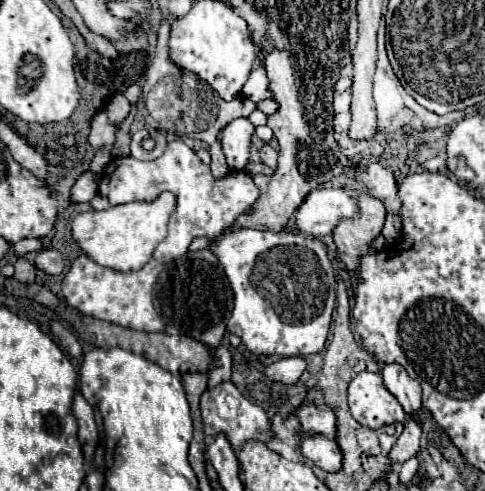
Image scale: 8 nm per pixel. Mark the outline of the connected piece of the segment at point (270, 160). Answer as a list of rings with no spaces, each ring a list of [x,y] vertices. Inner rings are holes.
[[[263,145],[263,149],[261,149],[261,161],[265,165],[269,165],[271,169],[275,169],[277,167],[277,151],[271,145]]]

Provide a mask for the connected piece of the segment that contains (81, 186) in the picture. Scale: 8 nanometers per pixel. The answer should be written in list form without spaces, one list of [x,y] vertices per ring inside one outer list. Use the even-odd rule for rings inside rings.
[[[85,171],[73,185],[71,189],[71,199],[75,203],[85,203],[91,201],[99,191],[99,177],[93,171]]]

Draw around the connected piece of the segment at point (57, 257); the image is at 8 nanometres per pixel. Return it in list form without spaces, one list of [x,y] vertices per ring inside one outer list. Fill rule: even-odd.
[[[43,249],[35,253],[35,265],[49,275],[57,275],[63,271],[63,255],[57,249]]]

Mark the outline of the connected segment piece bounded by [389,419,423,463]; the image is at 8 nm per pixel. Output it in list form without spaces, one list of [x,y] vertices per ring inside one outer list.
[[[409,419],[405,423],[405,429],[403,433],[399,435],[397,443],[393,445],[389,457],[395,461],[395,463],[403,463],[411,457],[415,457],[419,453],[419,439],[421,439],[421,425],[415,421],[415,419]]]

